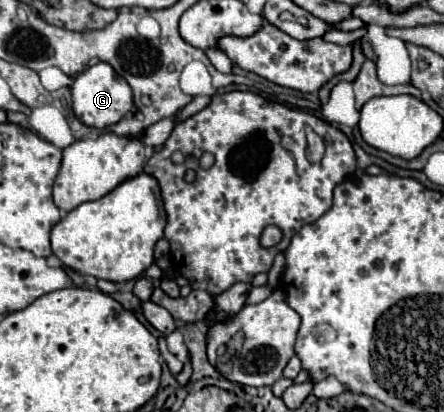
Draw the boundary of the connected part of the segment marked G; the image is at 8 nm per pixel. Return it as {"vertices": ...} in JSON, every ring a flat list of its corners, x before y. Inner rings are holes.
{"vertices":[[96,63,90,65,86,71,82,71,74,85,72,85,72,111,76,115,78,121,82,121,88,127,108,127,118,123,128,111,132,109,132,89,126,83,126,79,122,79,112,65,108,63]]}

